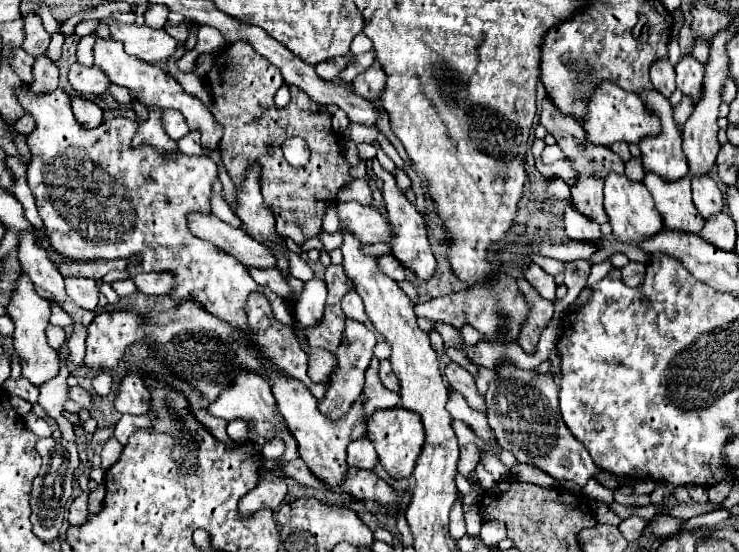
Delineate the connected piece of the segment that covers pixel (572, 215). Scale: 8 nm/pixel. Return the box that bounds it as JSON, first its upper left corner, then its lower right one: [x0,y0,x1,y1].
[565,206,601,246]

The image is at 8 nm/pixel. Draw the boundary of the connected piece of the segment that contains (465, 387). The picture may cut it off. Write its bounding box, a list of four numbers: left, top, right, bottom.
[445,362,485,412]

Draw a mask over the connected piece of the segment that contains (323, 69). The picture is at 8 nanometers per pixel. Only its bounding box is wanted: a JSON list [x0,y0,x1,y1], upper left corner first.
[315,56,349,80]

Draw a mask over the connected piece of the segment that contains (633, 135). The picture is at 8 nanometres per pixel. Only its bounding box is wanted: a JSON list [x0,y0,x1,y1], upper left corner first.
[583,82,661,146]

